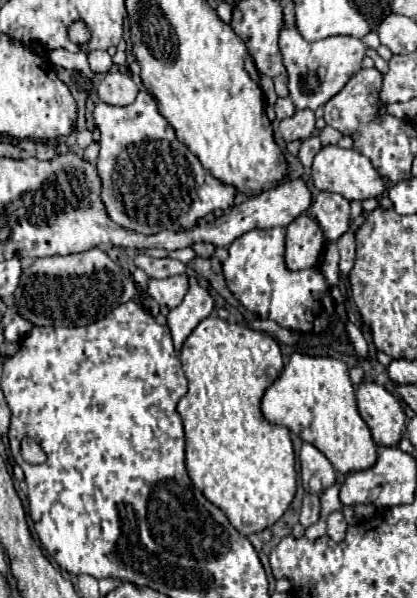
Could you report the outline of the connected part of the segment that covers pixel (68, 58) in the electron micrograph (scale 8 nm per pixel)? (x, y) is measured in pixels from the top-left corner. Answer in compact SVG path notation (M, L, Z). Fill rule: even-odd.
M50 50L48 58L54 66L62 66L66 70L80 70L82 74L92 79L95 73L90 69L88 60L86 60L86 52L68 52L68 50Z

